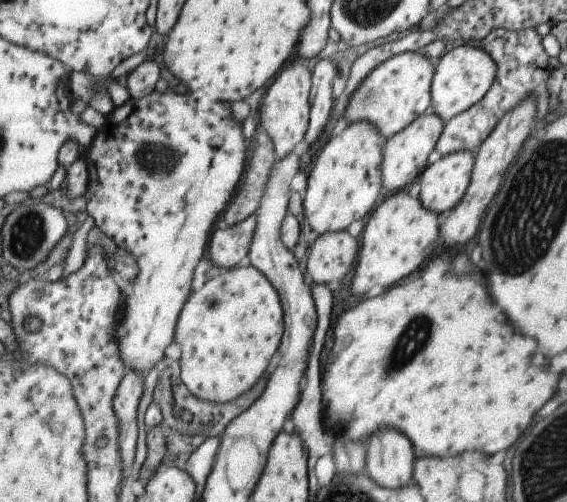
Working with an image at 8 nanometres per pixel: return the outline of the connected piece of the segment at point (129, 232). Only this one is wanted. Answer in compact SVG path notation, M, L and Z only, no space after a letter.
M214 81L214 83L210 83L210 85L208 85L206 89L202 89L202 91L192 91L192 89L190 89L190 85L188 85L188 83L185 83L185 86L187 86L187 92L184 94L176 93L176 91L172 91L168 88L165 92L162 93L154 90L152 93L150 93L150 95L147 95L146 97L140 99L134 99L130 97L121 106L118 106L117 108L115 107L114 111L106 116L106 121L98 126L98 131L95 135L95 138L92 140L92 143L85 151L85 159L87 161L87 164L89 165L89 186L86 195L86 197L88 198L87 211L95 221L95 229L99 229L107 237L113 240L118 248L127 250L133 256L135 256L140 266L140 273L138 274L138 277L130 285L128 285L127 315L124 316L123 327L122 330L120 330L119 342L121 343L121 356L123 357L123 360L127 365L127 369L138 370L139 372L144 372L145 375L150 369L152 369L152 367L154 367L154 365L156 365L156 363L158 363L158 361L160 361L160 359L162 359L162 357L165 357L164 351L166 351L166 349L168 349L168 345L172 345L172 341L176 339L177 325L181 317L182 310L185 309L186 302L189 301L189 297L192 294L192 291L190 290L192 289L192 275L194 275L194 271L196 271L196 265L198 265L198 261L200 261L200 259L204 257L204 253L206 253L206 247L209 247L208 239L211 239L210 233L212 233L214 221L216 221L216 219L220 217L220 213L222 213L222 211L226 209L226 205L229 205L229 203L232 201L238 187L240 186L240 183L242 183L244 179L246 157L248 157L248 155L246 155L246 151L248 151L248 149L246 149L246 139L244 139L244 133L242 133L242 122L234 119L234 115L232 115L232 109L230 108L232 102L224 101L224 99L222 99L222 91L220 91L220 87L218 87L218 85L220 85L220 83L218 83L218 81Z

